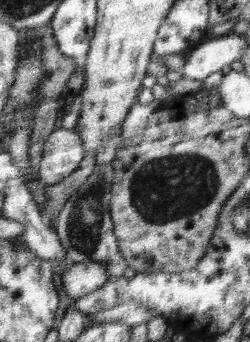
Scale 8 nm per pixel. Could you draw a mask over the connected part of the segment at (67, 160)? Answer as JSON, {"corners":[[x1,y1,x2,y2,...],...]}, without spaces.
{"corners":[[58,125,43,146,38,180,52,185,61,182,79,169,83,154,83,138,75,129]]}

